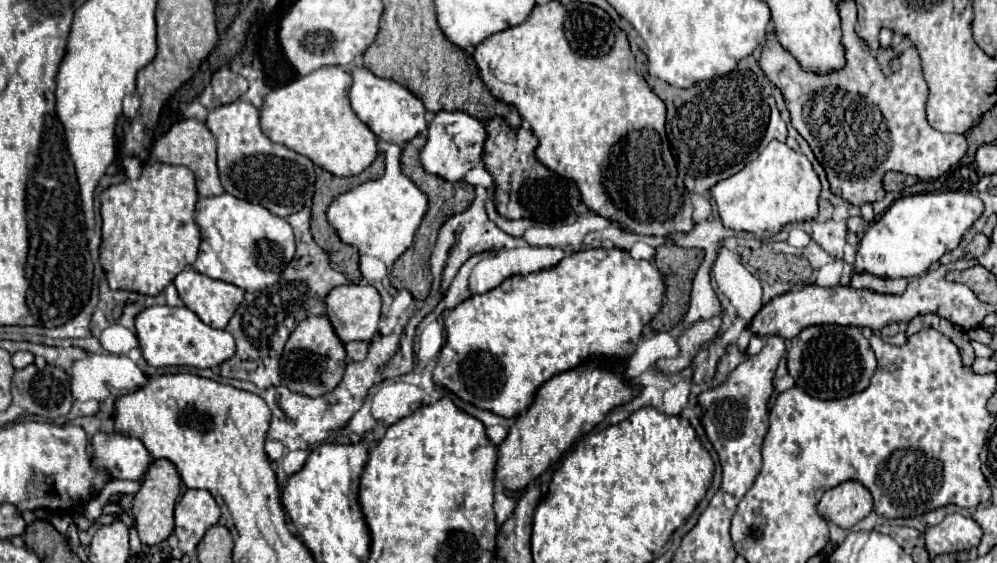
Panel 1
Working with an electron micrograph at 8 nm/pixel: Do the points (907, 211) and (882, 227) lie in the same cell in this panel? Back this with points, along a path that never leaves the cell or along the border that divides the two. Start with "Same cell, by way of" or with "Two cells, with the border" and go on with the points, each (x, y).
Same cell, by way of (893, 240), (883, 229)

